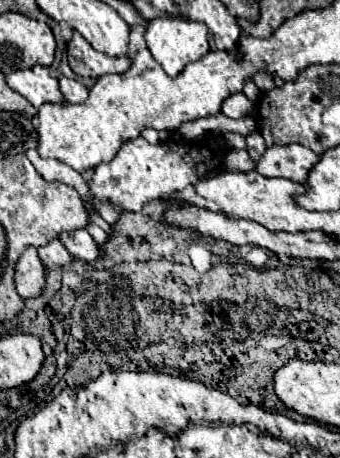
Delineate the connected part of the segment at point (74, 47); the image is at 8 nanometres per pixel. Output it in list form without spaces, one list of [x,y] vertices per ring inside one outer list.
[[[73,32],[67,44],[67,58],[71,70],[83,78],[99,78],[103,74],[123,74],[131,66],[131,60],[127,56],[109,58],[107,54],[97,52],[79,32]]]

